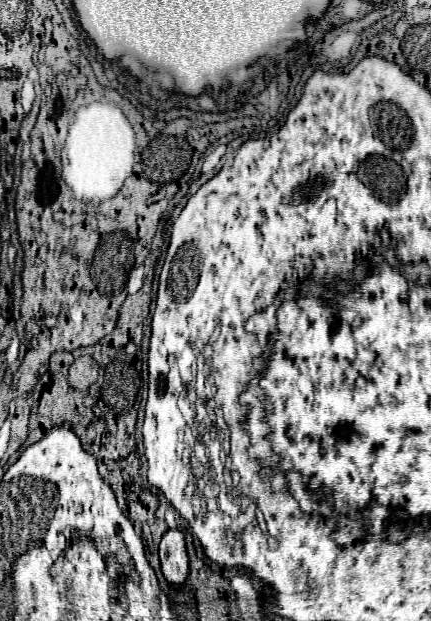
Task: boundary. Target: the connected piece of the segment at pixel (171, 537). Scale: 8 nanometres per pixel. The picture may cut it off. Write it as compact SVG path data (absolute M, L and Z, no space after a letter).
M169 529L159 545L161 571L169 585L181 587L189 575L189 559L185 551L185 539L179 529Z

